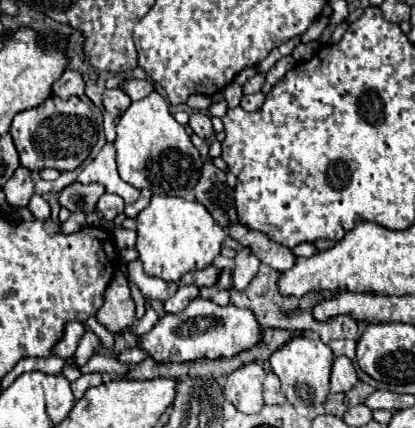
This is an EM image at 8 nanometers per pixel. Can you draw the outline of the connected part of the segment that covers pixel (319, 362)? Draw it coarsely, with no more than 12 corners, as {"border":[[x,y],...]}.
{"border":[[309,335],[269,357],[295,407],[329,395],[333,351]]}

